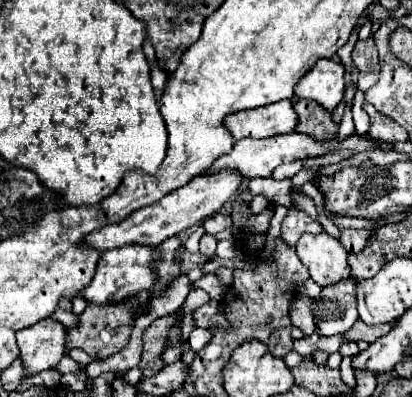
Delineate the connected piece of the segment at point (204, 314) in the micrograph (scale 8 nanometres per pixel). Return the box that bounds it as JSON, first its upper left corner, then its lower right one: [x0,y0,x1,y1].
[191,302,225,328]

